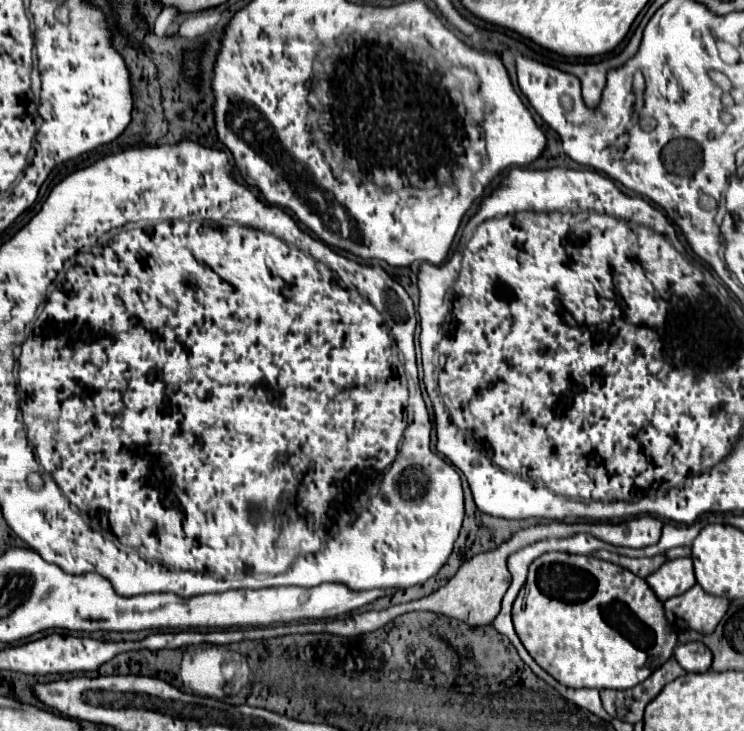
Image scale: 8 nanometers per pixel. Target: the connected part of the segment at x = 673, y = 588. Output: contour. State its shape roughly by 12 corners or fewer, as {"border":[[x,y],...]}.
{"border":[[692,558],[666,560],[646,582],[662,602],[696,584]]}

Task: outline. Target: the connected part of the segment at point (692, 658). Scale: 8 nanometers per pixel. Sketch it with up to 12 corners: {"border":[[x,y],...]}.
{"border":[[704,642],[680,644],[674,658],[686,672],[706,672],[712,652]]}

